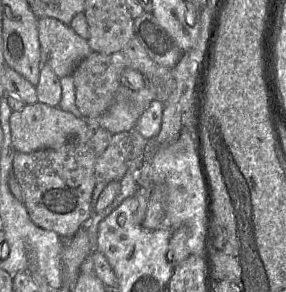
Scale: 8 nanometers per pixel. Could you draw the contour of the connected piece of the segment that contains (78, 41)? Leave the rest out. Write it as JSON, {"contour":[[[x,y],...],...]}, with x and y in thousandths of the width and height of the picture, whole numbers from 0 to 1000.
{"contour":[[[133,62],[147,219],[168,223],[206,264],[245,260],[322,171],[301,134],[189,62]]]}

